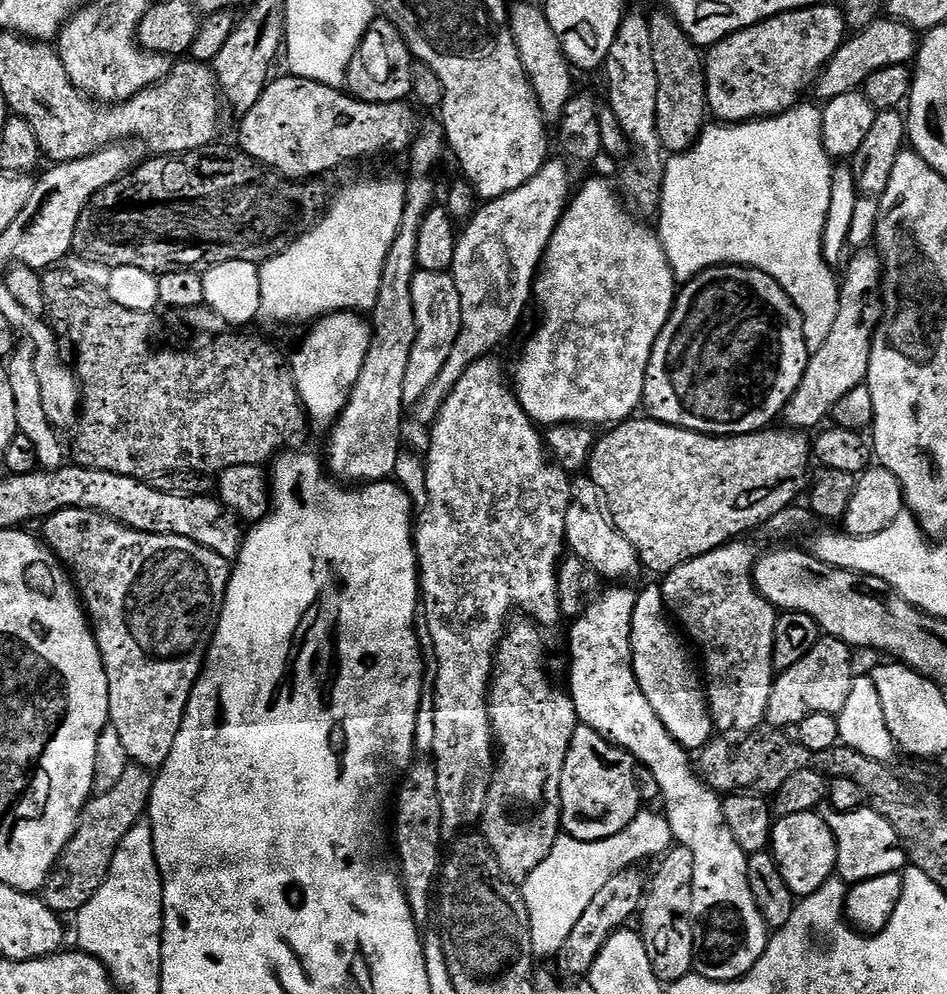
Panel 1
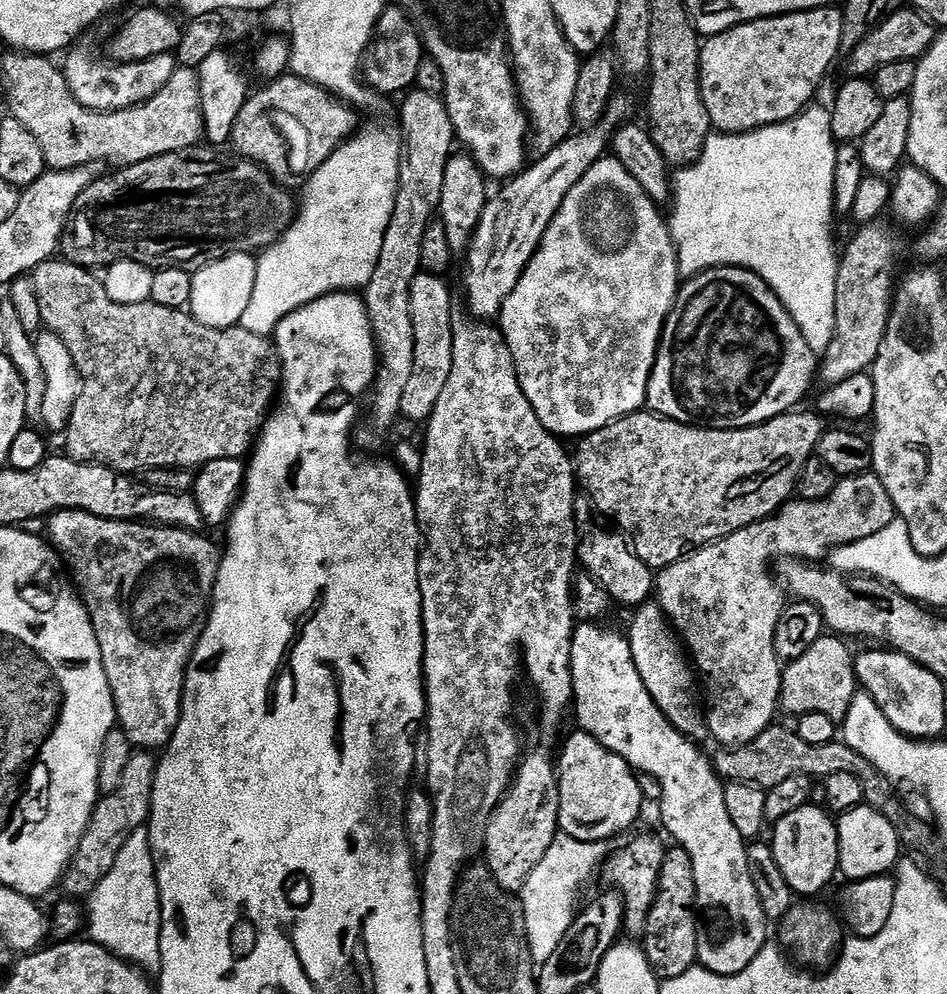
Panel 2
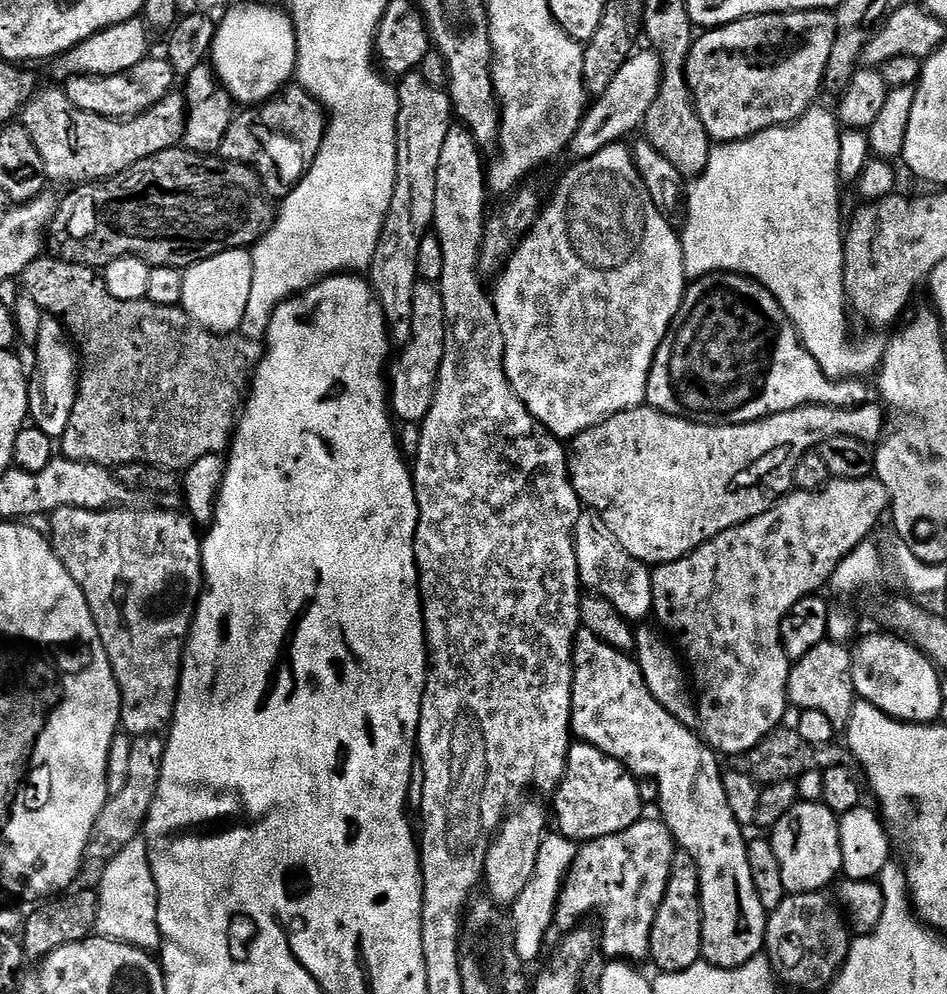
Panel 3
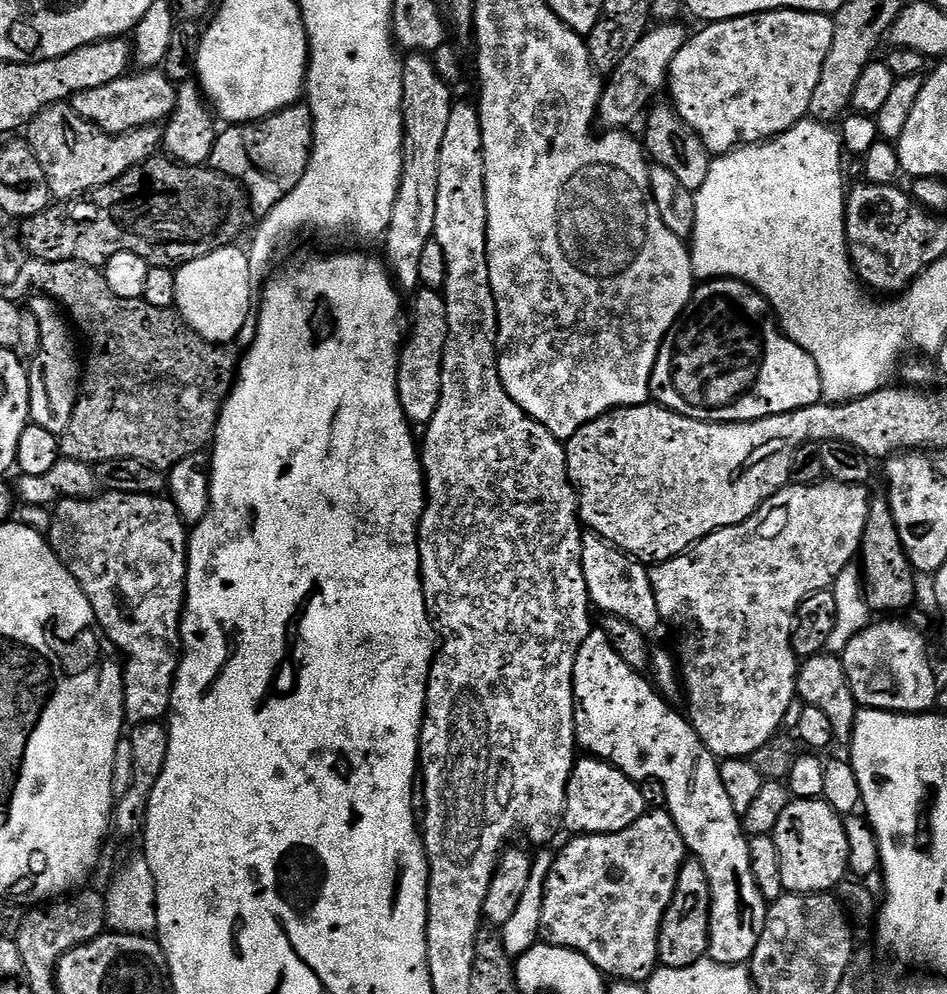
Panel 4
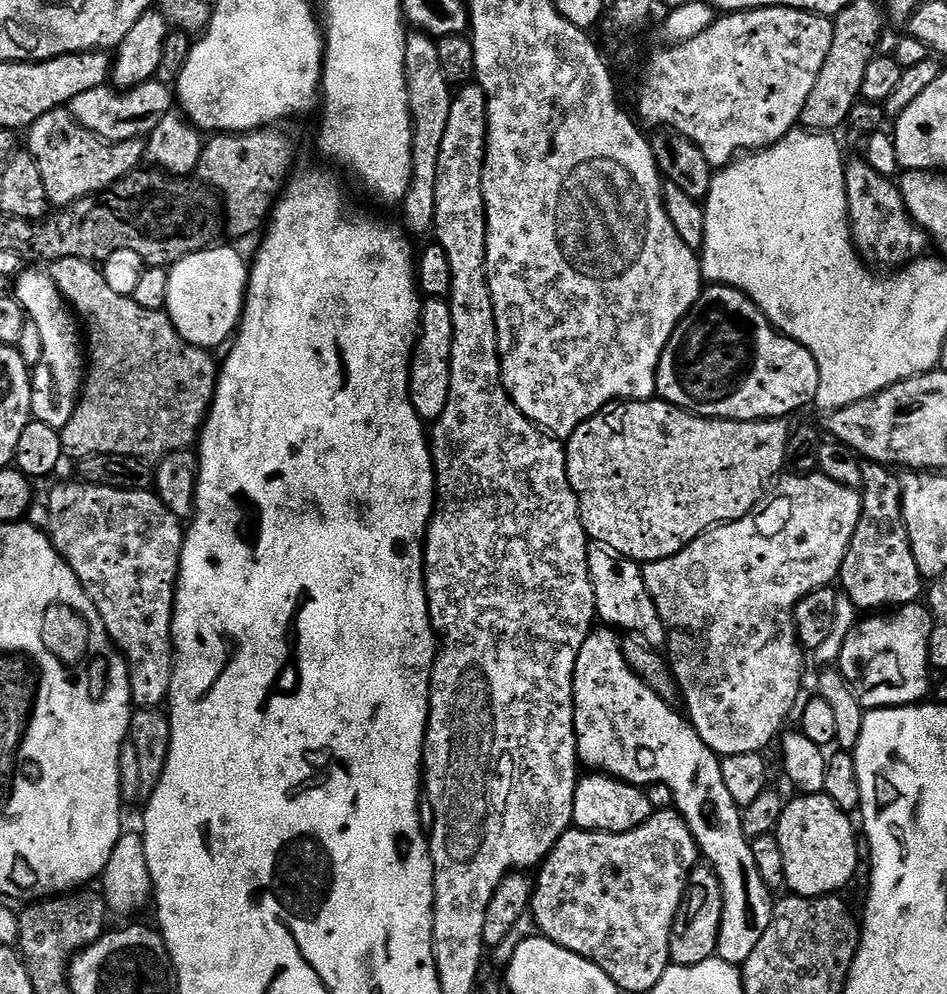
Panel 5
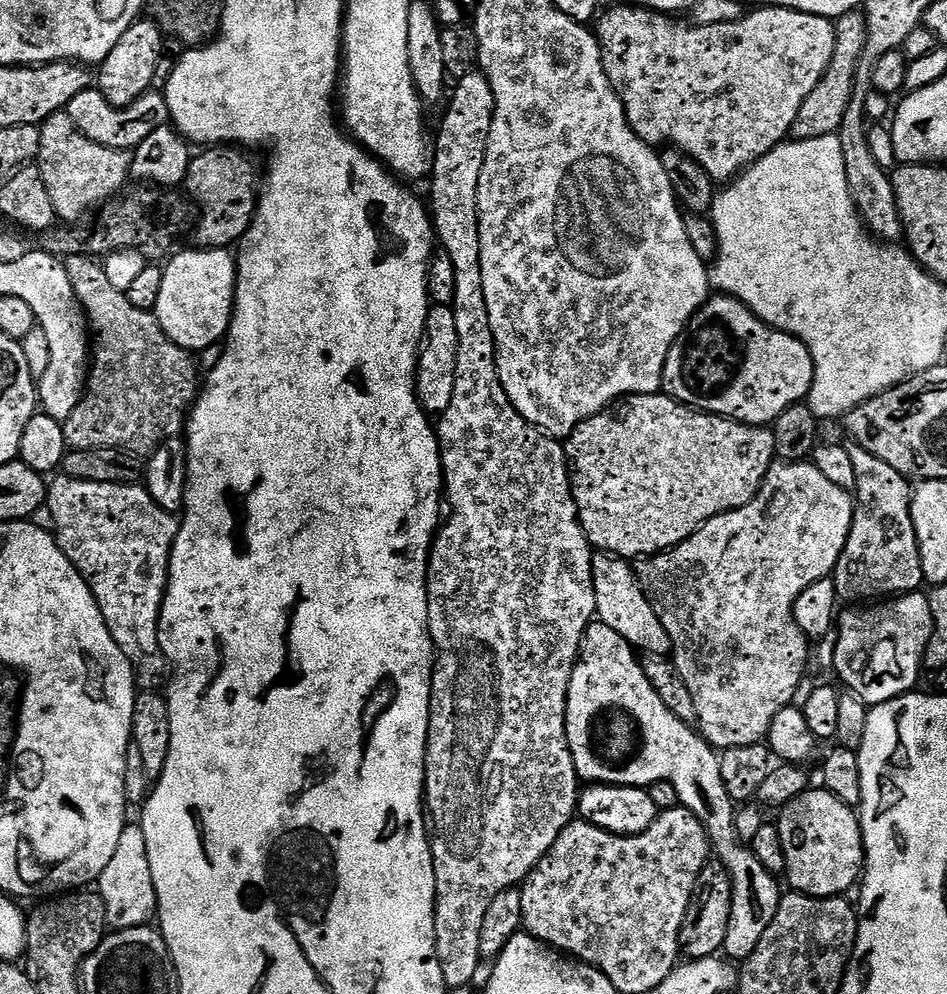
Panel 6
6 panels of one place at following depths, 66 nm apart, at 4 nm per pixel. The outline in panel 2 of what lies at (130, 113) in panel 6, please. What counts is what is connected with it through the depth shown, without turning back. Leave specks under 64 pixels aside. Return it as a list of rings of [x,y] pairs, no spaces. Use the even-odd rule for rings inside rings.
[[[75,48],[63,57],[65,60],[64,64],[62,63],[62,71],[70,86],[70,94],[74,94],[74,98],[78,98],[82,106],[95,112],[126,110],[130,106],[138,106],[154,98],[154,94],[158,94],[162,86],[166,86],[166,82],[174,78],[178,67],[176,57],[171,52],[158,54],[142,62],[118,64],[108,58],[103,60],[92,48]]]

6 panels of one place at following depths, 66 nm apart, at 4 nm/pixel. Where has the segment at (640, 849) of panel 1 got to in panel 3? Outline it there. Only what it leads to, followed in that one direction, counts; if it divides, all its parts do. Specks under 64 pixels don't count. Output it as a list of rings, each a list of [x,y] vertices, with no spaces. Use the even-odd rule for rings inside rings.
[[[545,835],[542,850],[538,850],[538,866],[534,866],[534,878],[530,878],[526,890],[522,890],[522,898],[518,898],[518,902],[510,908],[512,928],[516,932],[516,953],[520,960],[531,962],[539,958],[548,931],[553,931],[560,891],[564,888],[564,879],[568,877],[568,871],[576,860],[577,851],[577,845],[564,836]]]

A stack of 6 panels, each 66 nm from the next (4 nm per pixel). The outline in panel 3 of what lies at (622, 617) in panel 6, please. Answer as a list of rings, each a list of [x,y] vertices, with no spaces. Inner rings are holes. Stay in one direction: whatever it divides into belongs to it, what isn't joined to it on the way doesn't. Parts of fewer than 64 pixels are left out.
[[[591,510],[581,511],[576,523],[576,557],[580,583],[589,593],[606,598],[606,602],[614,602],[614,610],[630,622],[644,622],[647,616],[653,615],[649,565],[631,556],[604,525],[602,518]]]

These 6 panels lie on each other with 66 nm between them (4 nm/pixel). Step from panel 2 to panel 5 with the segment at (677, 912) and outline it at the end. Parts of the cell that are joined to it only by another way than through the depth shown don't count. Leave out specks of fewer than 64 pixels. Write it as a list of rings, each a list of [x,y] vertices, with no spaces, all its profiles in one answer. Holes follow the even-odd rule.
[[[697,863],[688,879],[688,888],[682,898],[682,906],[674,918],[674,926],[670,934],[670,961],[678,966],[698,966],[698,962],[706,962],[716,956],[716,947],[722,926],[724,913],[724,895],[720,879],[715,870],[707,863]]]

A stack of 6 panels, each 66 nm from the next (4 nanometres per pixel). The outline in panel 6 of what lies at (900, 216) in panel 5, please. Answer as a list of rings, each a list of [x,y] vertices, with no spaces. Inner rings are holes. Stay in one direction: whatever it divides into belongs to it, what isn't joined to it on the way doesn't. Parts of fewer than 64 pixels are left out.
[[[861,66],[856,75],[852,101],[846,110],[846,118],[842,118],[838,135],[842,142],[842,158],[846,158],[846,182],[865,228],[881,242],[896,242],[904,235],[904,223],[900,220],[900,211],[896,205],[892,177],[881,164],[874,162],[874,154],[870,154],[868,128],[864,119],[864,103],[873,90],[871,67]]]

